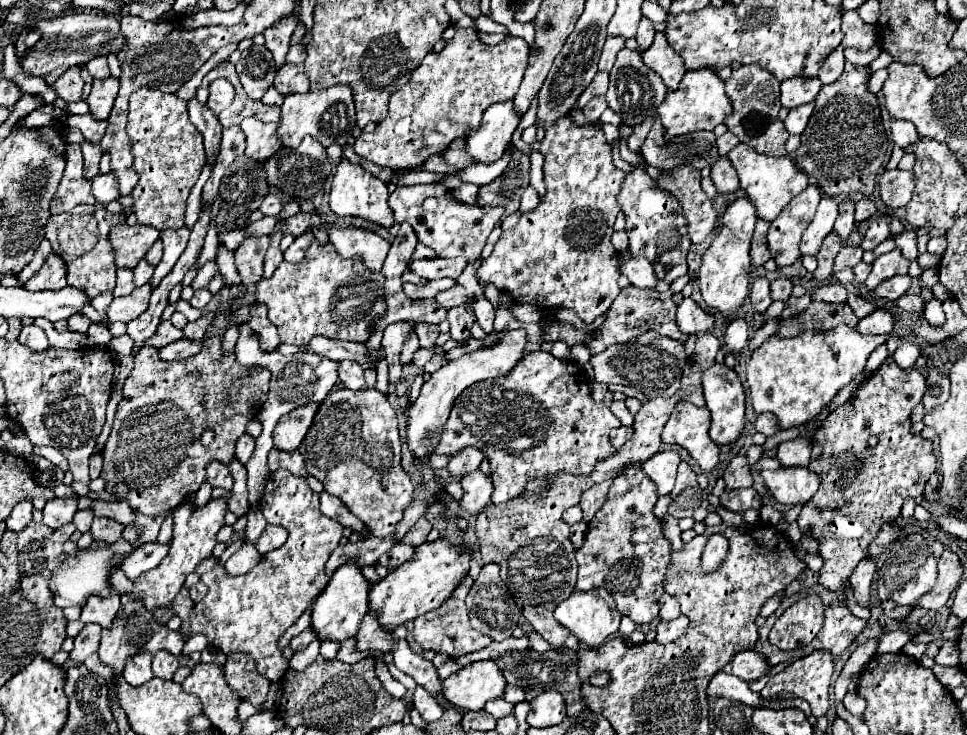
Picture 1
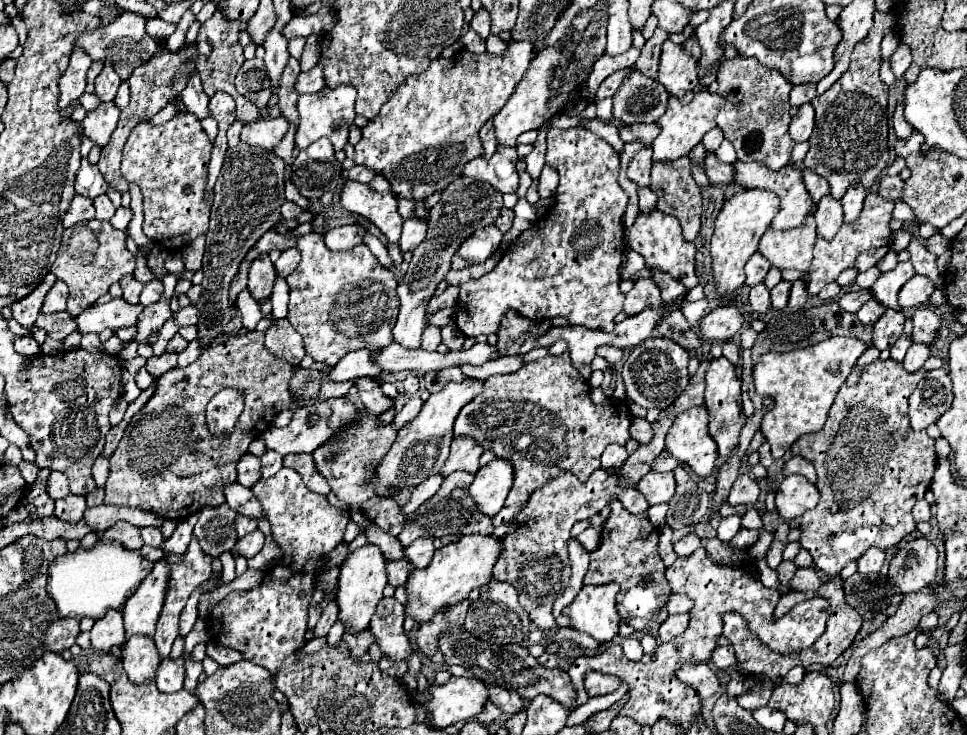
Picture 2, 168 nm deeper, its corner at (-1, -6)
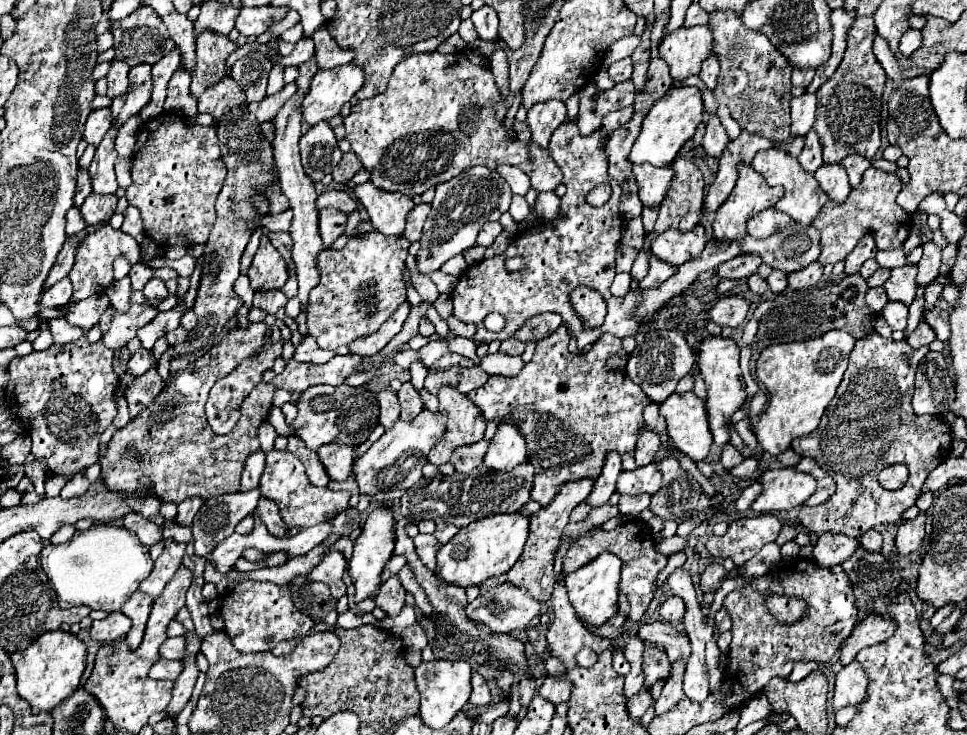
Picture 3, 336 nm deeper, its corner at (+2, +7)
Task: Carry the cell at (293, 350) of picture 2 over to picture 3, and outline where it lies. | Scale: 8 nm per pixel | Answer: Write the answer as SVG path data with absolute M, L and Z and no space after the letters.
M303 336L299 346L295 346L295 354L293 354L293 358L299 362L315 362L315 364L329 362L329 358L333 358L333 356L335 356L335 352L321 350L311 336Z

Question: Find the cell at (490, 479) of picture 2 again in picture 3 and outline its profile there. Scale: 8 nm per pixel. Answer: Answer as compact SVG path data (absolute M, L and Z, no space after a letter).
M503 422L497 428L495 438L489 444L489 450L485 454L483 464L489 470L497 472L509 472L515 466L527 462L527 450L525 450L525 438L521 438L519 430L511 422Z

